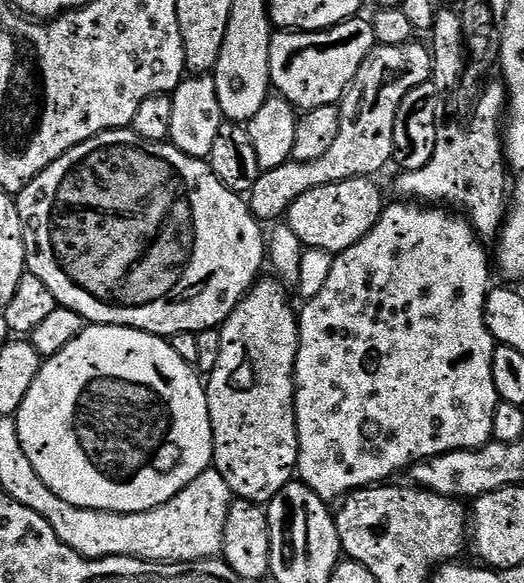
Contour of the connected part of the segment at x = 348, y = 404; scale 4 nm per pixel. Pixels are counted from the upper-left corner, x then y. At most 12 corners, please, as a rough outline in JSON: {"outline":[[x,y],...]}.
{"outline":[[389,203],[298,312],[325,502],[492,440],[488,260]]}

